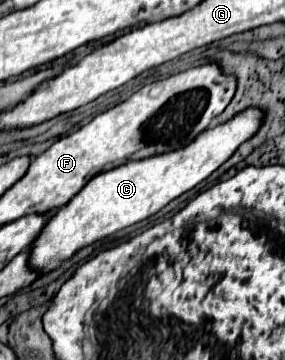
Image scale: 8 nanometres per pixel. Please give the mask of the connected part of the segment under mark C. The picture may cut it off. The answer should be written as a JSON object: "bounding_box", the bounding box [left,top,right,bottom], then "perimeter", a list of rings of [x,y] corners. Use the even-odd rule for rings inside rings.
{"bounding_box":[31,107,267,273],"perimeter":[[[249,107],[227,123],[205,129],[187,147],[139,161],[129,161],[121,167],[115,167],[113,171],[97,175],[77,193],[77,199],[71,199],[65,207],[61,207],[57,215],[53,215],[51,221],[43,227],[41,235],[31,245],[31,267],[35,267],[39,273],[53,271],[77,249],[155,215],[169,201],[207,179],[237,151],[239,145],[257,135],[265,123],[265,115],[267,113],[263,109]]]}

